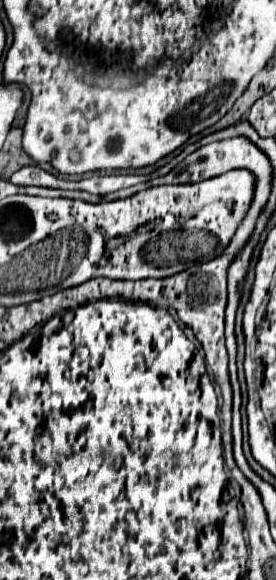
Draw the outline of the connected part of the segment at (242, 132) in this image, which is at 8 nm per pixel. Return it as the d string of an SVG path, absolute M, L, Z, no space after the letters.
M237 122L235 126L229 126L225 130L219 130L211 136L205 138L205 142L215 142L215 140L223 140L223 138L235 138L235 136L243 136L243 138L249 138L251 142L255 140L255 132L253 128L249 128L249 122Z

